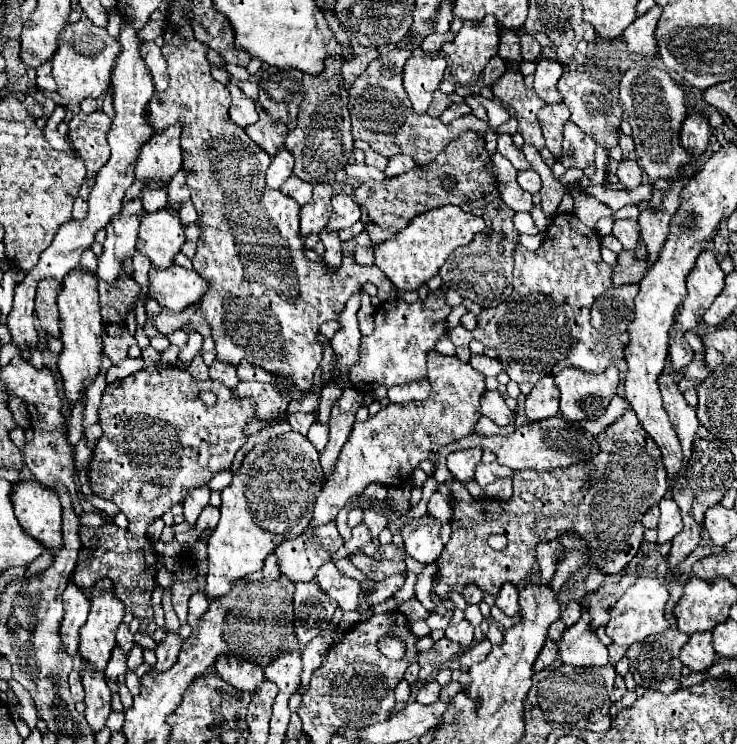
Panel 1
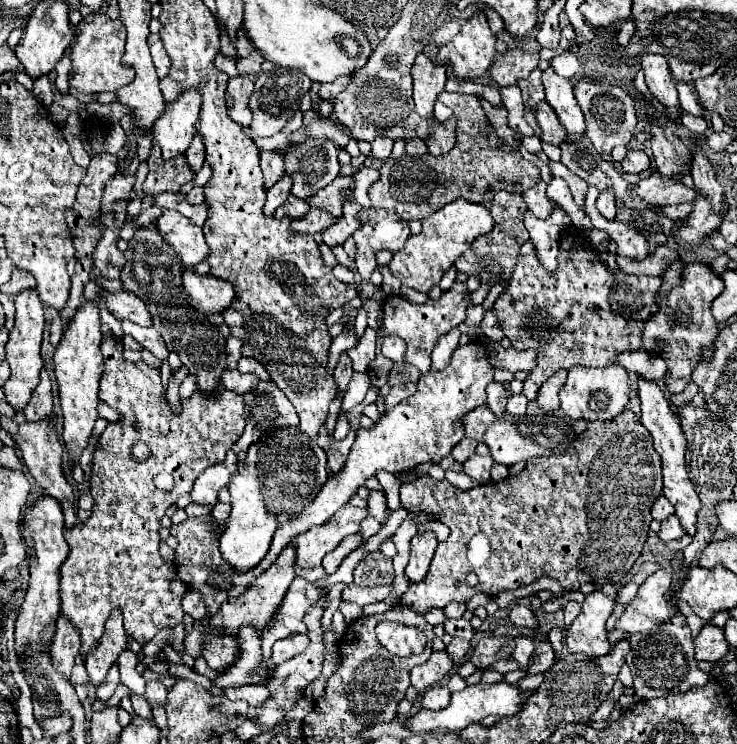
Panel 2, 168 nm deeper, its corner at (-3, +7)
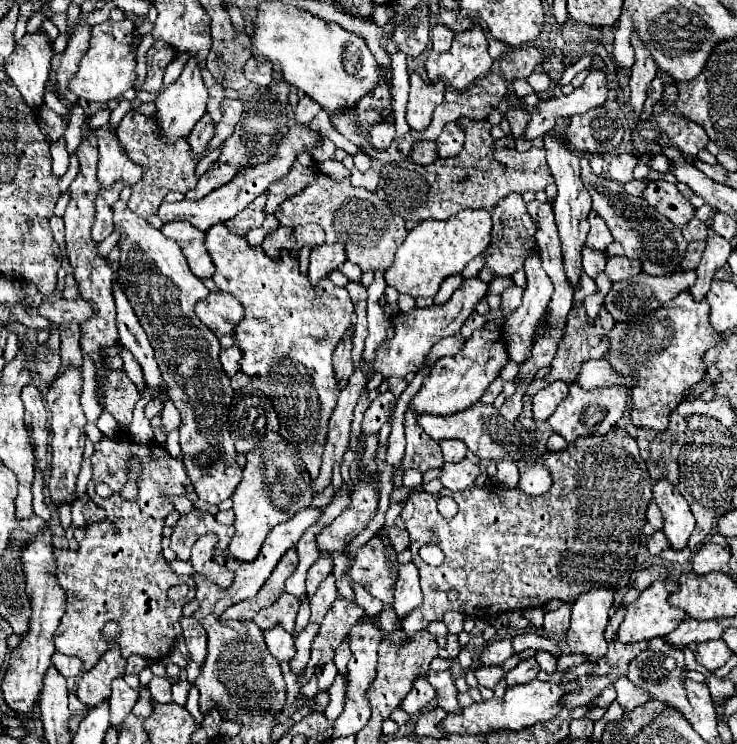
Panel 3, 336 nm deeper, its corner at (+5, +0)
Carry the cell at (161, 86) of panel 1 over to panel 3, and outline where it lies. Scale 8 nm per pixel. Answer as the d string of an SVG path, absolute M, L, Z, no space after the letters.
M159 40L153 42L153 46L147 52L147 80L143 84L143 90L147 92L159 90L165 76L165 68L173 58L175 58L175 50L171 50L171 46Z

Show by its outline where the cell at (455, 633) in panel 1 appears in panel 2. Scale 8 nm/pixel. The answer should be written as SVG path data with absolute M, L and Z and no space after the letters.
M453 637L453 641L447 645L447 653L451 655L451 661L453 661L453 665L459 665L461 661L463 661L463 657L467 655L467 651L469 651L469 641L465 641L465 639L459 639L459 637Z

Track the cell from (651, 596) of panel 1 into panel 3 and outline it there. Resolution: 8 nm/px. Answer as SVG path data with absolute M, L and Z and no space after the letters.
M657 580L649 588L645 588L639 594L639 598L627 606L625 620L617 630L617 638L621 642L641 642L641 640L651 640L655 636L665 636L671 630L675 630L675 626L679 626L679 622L685 620L685 610L679 610L677 606L671 606L667 602L669 594L675 590L677 590L677 584L669 580Z

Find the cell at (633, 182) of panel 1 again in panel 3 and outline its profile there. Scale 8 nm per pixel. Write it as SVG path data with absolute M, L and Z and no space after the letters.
M617 154L609 162L609 176L617 182L631 182L633 180L633 168L637 166L635 154Z

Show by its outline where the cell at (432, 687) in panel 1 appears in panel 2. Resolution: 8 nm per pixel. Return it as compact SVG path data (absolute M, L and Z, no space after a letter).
M435 685L431 689L427 689L421 697L421 707L423 709L431 709L431 711L439 711L443 707L447 707L447 703L451 701L451 693L445 685Z

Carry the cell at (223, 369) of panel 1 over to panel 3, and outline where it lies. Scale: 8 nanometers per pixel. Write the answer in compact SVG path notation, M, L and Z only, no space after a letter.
M237 346L221 350L221 364L223 364L223 370L227 372L227 376L233 376L237 372L239 360L241 360L241 350Z

